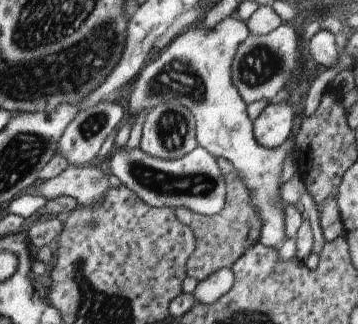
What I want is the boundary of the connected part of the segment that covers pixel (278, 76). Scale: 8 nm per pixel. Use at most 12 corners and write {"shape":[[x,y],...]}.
{"shape":[[284,23],[250,35],[232,61],[244,103],[284,89],[300,55]]}

